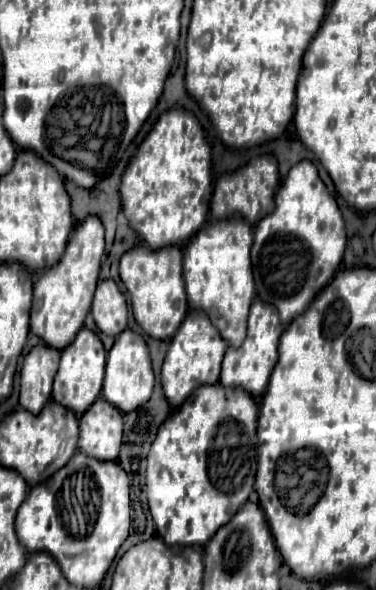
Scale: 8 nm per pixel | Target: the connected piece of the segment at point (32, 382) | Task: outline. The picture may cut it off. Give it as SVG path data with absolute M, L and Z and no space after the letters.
M37 344L23 360L19 404L37 414L51 400L51 384L59 364L59 350Z

